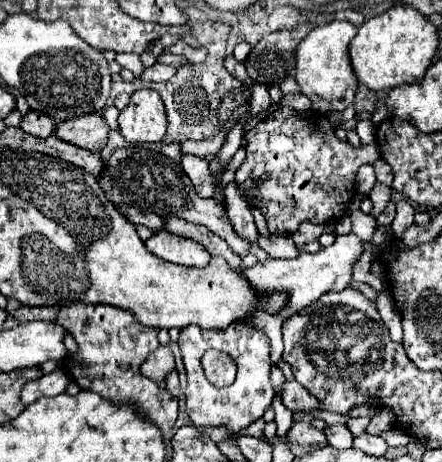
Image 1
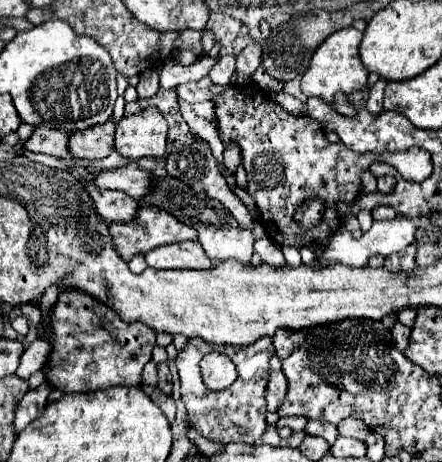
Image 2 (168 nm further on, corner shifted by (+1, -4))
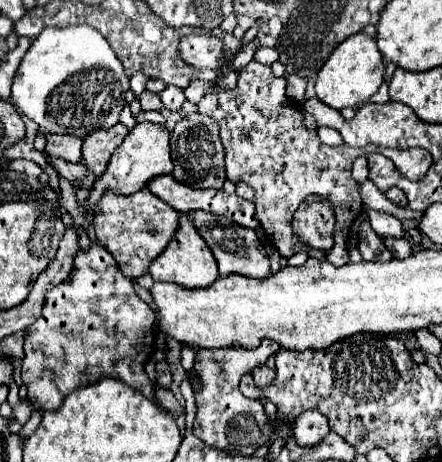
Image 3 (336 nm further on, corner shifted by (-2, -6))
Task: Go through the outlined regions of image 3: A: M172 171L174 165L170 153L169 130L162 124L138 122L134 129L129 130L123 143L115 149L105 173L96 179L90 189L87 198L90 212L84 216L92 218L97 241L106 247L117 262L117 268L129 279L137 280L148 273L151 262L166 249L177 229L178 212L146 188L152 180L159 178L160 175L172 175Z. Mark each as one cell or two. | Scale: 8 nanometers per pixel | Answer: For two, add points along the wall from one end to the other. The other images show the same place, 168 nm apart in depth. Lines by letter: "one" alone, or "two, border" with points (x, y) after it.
A: two, border (145, 188), (130, 194), (106, 191), (94, 204), (91, 212), (92, 217)

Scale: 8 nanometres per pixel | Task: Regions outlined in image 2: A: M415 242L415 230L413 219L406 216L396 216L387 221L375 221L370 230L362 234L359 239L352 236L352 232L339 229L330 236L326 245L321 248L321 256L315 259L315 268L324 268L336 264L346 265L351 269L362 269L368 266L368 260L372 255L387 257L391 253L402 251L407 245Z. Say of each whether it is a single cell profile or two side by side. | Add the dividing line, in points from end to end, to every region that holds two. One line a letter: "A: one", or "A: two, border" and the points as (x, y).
A: one

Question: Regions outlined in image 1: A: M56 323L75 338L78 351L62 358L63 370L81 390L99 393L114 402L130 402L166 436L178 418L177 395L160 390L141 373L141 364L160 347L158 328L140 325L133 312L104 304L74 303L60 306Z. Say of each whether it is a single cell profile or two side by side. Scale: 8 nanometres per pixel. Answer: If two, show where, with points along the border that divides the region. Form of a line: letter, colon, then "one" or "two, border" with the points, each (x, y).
A: one

